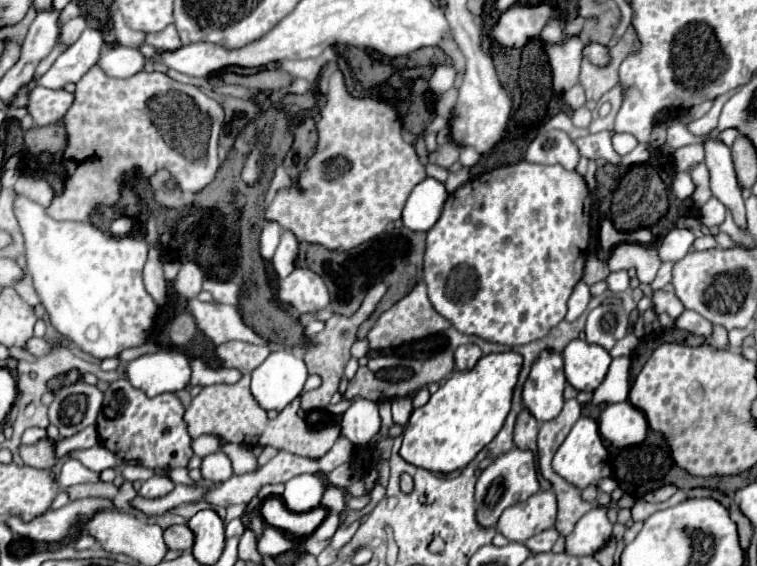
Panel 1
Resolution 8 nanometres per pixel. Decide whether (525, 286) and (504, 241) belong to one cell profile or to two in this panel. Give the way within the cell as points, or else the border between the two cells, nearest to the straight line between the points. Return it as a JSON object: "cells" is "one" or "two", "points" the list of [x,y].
{"cells":"one","points":[[509,264]]}

